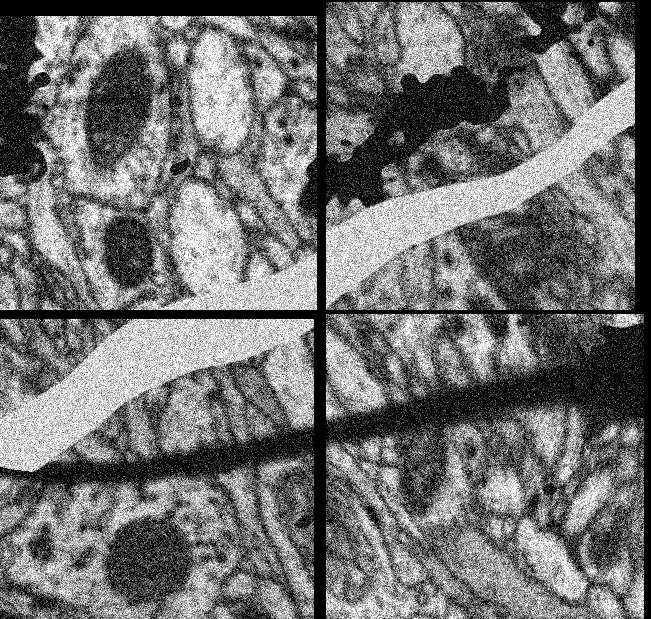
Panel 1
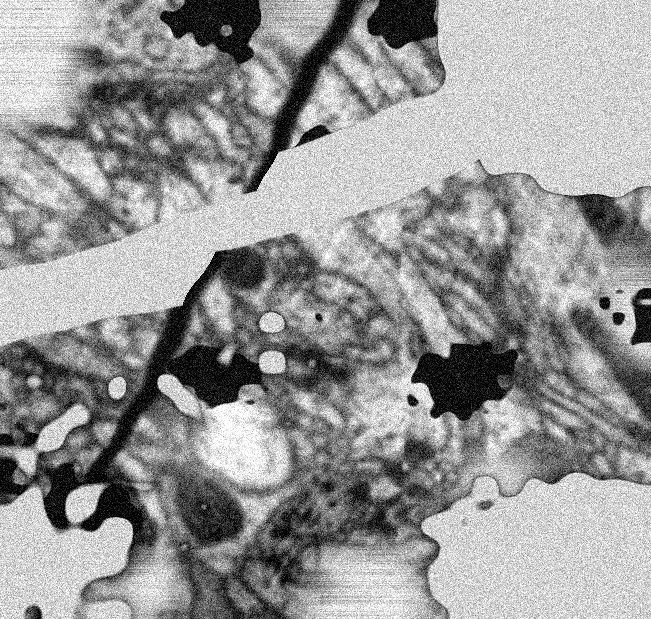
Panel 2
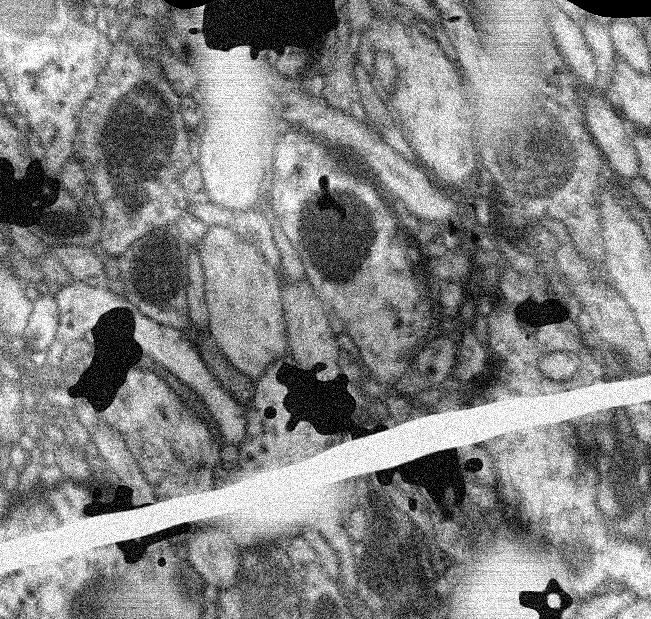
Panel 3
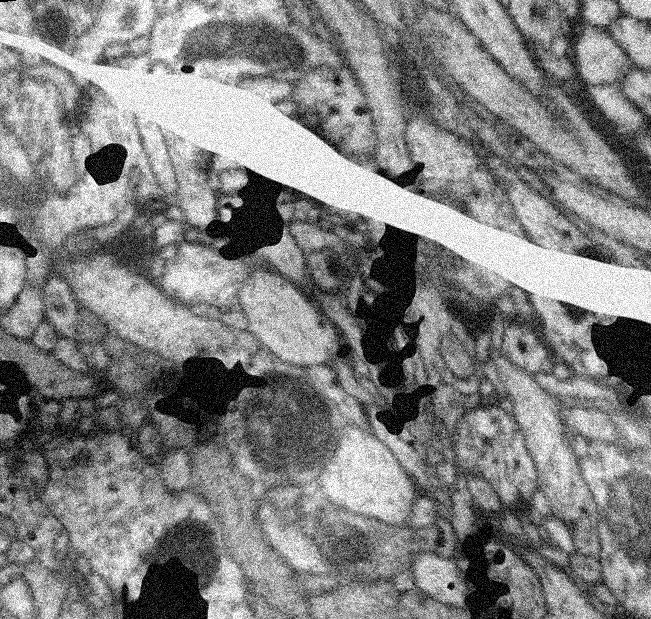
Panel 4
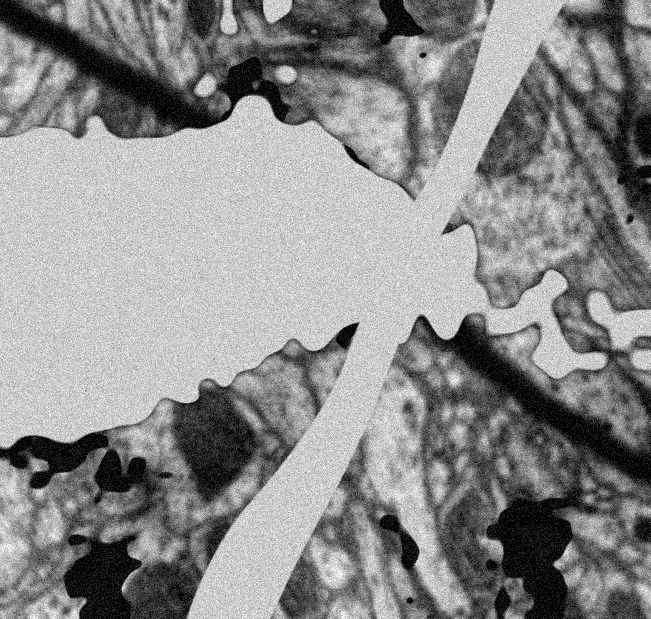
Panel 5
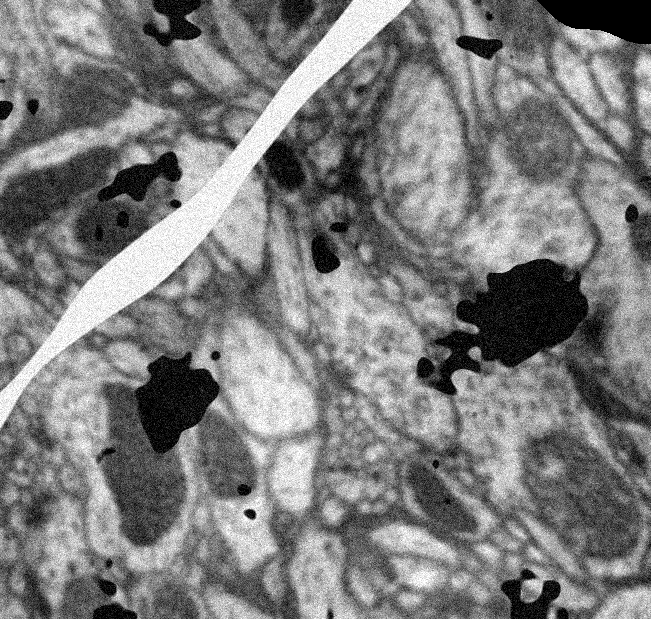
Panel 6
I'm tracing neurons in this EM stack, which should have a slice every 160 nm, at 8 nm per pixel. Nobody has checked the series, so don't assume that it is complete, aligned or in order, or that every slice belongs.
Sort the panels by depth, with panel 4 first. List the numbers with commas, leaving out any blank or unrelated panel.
4, 2, 6, 5, 3, 1

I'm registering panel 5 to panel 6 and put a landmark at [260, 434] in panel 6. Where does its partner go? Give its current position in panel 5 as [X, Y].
[315, 380]

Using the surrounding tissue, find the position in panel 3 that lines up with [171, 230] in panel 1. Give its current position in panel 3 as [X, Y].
[194, 248]

